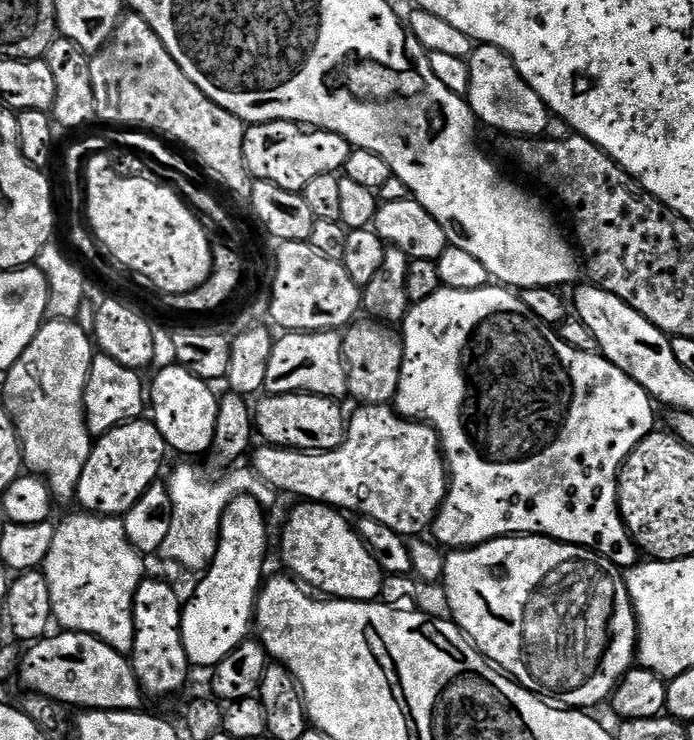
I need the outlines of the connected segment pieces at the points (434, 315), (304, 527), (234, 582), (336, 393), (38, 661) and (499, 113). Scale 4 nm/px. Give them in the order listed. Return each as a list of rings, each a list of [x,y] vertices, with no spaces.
[[[489,286],[478,290],[450,290],[441,287],[430,298],[412,304],[402,321],[404,361],[401,381],[398,382],[394,407],[408,420],[419,420],[428,424],[440,436],[440,447],[444,449],[444,462],[448,465],[448,493],[442,502],[436,521],[430,532],[435,543],[445,550],[476,548],[499,536],[549,536],[551,540],[561,540],[563,544],[573,544],[579,548],[589,548],[604,556],[618,569],[632,568],[641,559],[642,553],[632,541],[632,536],[624,525],[620,513],[618,486],[620,468],[626,458],[657,427],[654,401],[648,391],[634,378],[622,374],[618,366],[596,352],[574,350],[562,342],[559,331],[551,324],[543,324],[520,300],[515,291],[504,286]]]
[[[300,502],[297,505],[297,508],[289,514],[288,521],[284,524],[284,533],[280,536],[280,556],[284,559],[285,566],[289,568],[285,569],[309,589],[321,588],[324,591],[321,593],[325,597],[338,600],[375,601],[384,585],[386,573],[378,566],[372,551],[364,545],[364,540],[354,524],[348,521],[351,519],[343,511],[331,508],[329,504]]]
[[[232,496],[229,501],[224,514],[218,518],[220,534],[212,564],[199,577],[200,585],[183,605],[182,642],[193,669],[215,668],[230,650],[249,639],[254,628],[256,599],[266,579],[264,559],[268,556],[268,528],[264,525],[264,508],[256,496]]]
[[[339,331],[284,332],[281,337],[276,340],[270,354],[270,366],[266,370],[264,392],[267,395],[281,396],[291,392],[306,392],[310,396],[329,398],[349,395],[348,370],[345,367],[343,339]]]
[[[60,630],[49,634],[42,640],[31,645],[29,652],[25,651],[20,658],[18,680],[21,680],[27,691],[37,692],[72,710],[91,710],[94,712],[135,712],[145,707],[145,693],[142,691],[138,678],[132,669],[132,661],[127,655],[119,653],[100,641],[96,636],[86,632],[71,632]]]
[[[489,44],[473,47],[468,57],[470,70],[470,90],[467,102],[472,107],[472,115],[481,125],[489,124],[500,132],[509,132],[512,138],[540,138],[548,131],[548,108],[538,98],[538,94],[518,74],[514,62],[502,50]]]

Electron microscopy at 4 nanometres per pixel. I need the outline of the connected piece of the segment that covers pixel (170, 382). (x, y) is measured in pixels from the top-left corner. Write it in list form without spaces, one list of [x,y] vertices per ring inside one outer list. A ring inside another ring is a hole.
[[[169,363],[169,368],[164,368],[156,377],[150,380],[150,419],[158,426],[165,445],[176,452],[181,452],[181,457],[200,456],[207,453],[214,442],[214,425],[218,423],[218,406],[220,401],[217,393],[212,393],[213,385],[207,380],[190,374],[190,370],[181,368],[179,364]]]

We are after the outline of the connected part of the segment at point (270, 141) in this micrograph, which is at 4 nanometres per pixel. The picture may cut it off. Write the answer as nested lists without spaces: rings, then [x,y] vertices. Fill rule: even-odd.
[[[266,122],[265,124],[254,124],[244,129],[244,157],[248,173],[253,181],[265,180],[274,186],[282,186],[282,190],[303,193],[304,188],[313,178],[318,178],[318,174],[327,172],[339,173],[346,166],[346,160],[350,158],[353,147],[346,138],[342,138],[333,132],[322,132],[313,130],[302,124],[294,122]]]

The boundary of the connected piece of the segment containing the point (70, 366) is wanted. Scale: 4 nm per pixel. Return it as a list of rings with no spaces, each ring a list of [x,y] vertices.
[[[49,319],[40,327],[38,334],[34,334],[34,342],[26,346],[21,357],[3,377],[2,404],[8,409],[10,418],[18,430],[18,438],[24,451],[25,469],[31,475],[46,480],[57,501],[72,502],[76,499],[78,478],[82,478],[86,458],[90,458],[90,450],[94,443],[94,437],[88,430],[88,420],[84,417],[84,391],[94,355],[94,340],[89,333],[81,330],[79,324],[68,320]]]

